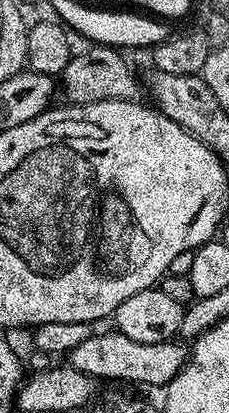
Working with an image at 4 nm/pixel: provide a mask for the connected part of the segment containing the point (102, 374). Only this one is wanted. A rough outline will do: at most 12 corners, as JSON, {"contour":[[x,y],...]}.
{"contour":[[95,332],[67,362],[96,380],[163,388],[188,349]]}

